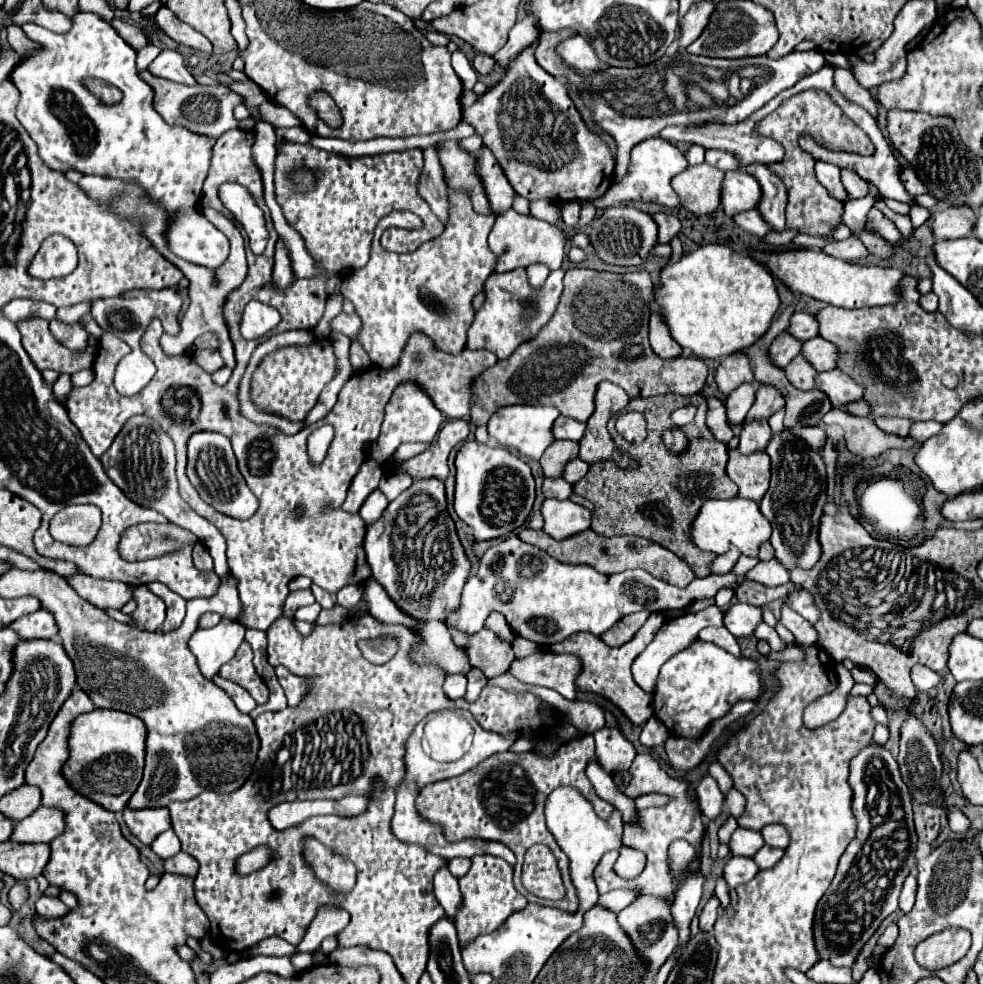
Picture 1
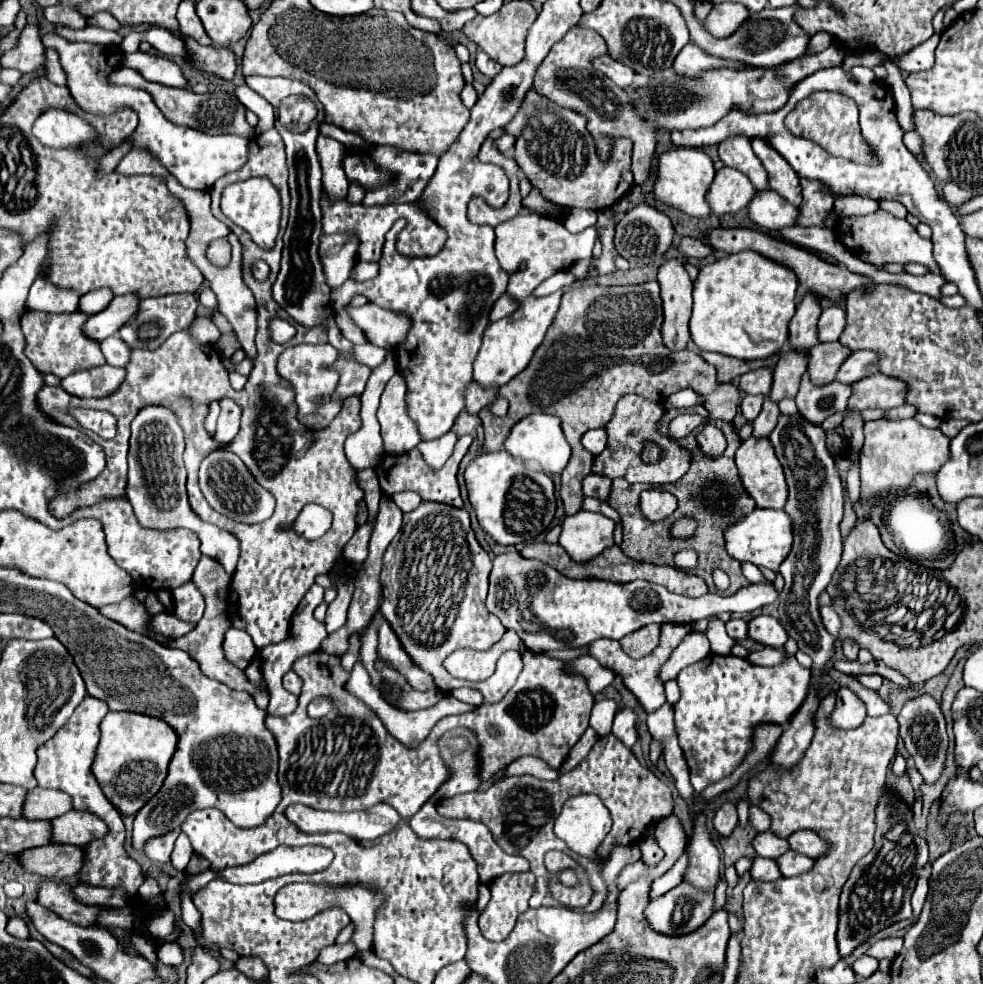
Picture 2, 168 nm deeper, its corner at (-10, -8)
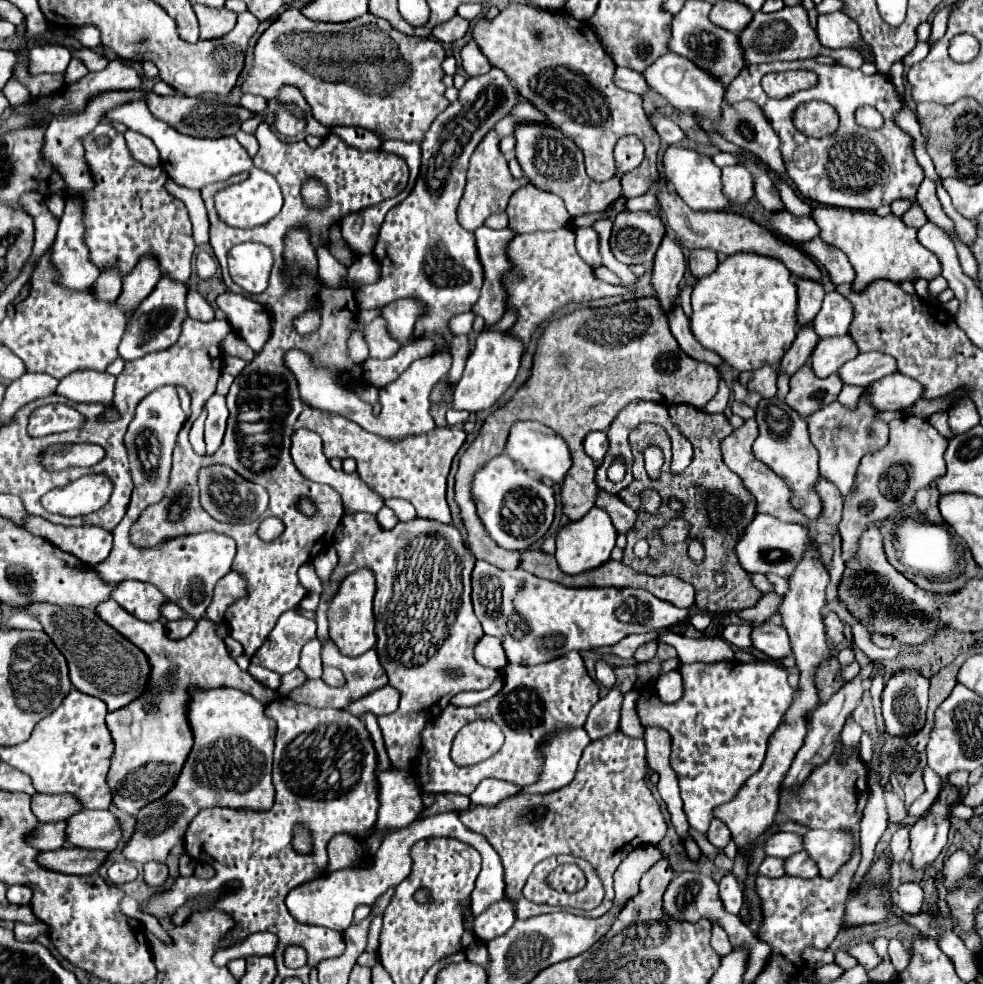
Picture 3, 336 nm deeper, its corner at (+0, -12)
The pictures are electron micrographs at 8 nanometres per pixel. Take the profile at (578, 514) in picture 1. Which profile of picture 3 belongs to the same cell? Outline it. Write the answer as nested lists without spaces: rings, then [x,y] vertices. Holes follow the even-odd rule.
[[[594,506],[582,520],[570,522],[556,536],[556,560],[566,574],[582,574],[592,568],[598,568],[610,560],[610,554],[616,546],[618,532],[612,526],[612,520],[604,508]]]

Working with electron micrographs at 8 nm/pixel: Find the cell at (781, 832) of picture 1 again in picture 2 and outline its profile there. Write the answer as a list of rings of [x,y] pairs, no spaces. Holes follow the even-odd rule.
[[[798,830],[798,832],[790,834],[788,844],[790,844],[790,850],[802,852],[802,854],[806,854],[810,858],[818,858],[828,848],[826,842],[820,840],[812,830]]]

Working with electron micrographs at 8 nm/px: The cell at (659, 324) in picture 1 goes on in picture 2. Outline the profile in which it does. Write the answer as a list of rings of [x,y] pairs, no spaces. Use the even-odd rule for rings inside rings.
[[[668,260],[658,268],[664,324],[662,340],[672,352],[686,350],[690,342],[688,320],[692,312],[692,280],[682,262]]]

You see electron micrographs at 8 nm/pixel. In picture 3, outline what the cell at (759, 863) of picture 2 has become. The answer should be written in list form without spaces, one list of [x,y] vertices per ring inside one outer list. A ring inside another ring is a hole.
[[[766,858],[760,866],[760,874],[768,876],[768,878],[784,876],[784,860],[782,858]]]

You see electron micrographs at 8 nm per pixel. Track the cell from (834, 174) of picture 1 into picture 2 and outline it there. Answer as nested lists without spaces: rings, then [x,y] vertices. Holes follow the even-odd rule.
[[[834,194],[834,210],[838,216],[856,216],[878,210],[878,202],[858,194]]]

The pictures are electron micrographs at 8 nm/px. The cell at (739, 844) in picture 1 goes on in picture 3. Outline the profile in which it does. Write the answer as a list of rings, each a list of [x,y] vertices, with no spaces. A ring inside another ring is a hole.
[[[778,832],[778,834],[770,834],[764,846],[768,856],[776,856],[776,858],[788,858],[800,850],[804,850],[802,844],[802,836],[798,834],[788,834],[788,832]]]

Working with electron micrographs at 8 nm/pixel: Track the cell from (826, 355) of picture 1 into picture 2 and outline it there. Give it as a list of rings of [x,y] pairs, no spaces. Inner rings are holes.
[[[854,350],[838,370],[836,380],[842,380],[842,384],[854,384],[866,376],[872,376],[878,372],[878,356],[870,350]]]

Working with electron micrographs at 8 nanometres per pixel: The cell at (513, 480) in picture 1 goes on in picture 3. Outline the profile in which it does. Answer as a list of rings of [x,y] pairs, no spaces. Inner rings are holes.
[[[506,452],[492,458],[480,472],[476,472],[472,496],[486,532],[498,546],[508,550],[530,548],[534,542],[544,538],[554,520],[554,490],[538,478],[530,476],[526,470],[518,468]],[[532,524],[536,526],[536,534],[530,534]]]

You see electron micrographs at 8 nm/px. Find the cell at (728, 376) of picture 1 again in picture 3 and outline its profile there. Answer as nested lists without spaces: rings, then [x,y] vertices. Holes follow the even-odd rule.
[[[762,366],[762,368],[752,370],[752,372],[742,372],[740,374],[740,382],[748,390],[754,390],[754,392],[758,392],[764,398],[772,398],[778,392],[776,370],[774,368],[768,368],[768,366]]]

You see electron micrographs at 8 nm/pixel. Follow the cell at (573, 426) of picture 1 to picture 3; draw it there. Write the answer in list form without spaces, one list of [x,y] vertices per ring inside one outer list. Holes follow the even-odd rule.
[[[590,432],[584,440],[584,448],[586,448],[586,454],[596,464],[600,464],[606,456],[606,450],[608,450],[608,436],[604,432]]]

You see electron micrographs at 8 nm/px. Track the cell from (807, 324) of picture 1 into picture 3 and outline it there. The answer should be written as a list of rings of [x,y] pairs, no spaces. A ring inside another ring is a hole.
[[[832,290],[826,294],[824,304],[822,304],[820,312],[816,314],[812,326],[820,338],[844,336],[850,328],[852,316],[854,316],[852,302],[844,294]]]

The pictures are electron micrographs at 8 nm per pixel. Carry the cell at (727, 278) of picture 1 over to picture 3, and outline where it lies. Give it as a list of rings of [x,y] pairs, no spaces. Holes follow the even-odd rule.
[[[732,254],[726,260],[718,264],[718,268],[698,280],[698,284],[692,290],[692,334],[696,340],[708,348],[720,354],[720,358],[736,368],[738,372],[744,370],[756,370],[760,366],[772,366],[778,373],[777,386],[780,392],[777,392],[777,398],[784,398],[788,394],[788,376],[780,373],[780,360],[784,352],[790,348],[798,334],[798,318],[796,318],[796,308],[798,308],[798,294],[796,294],[796,284],[788,268],[776,260],[768,258],[762,254]]]

